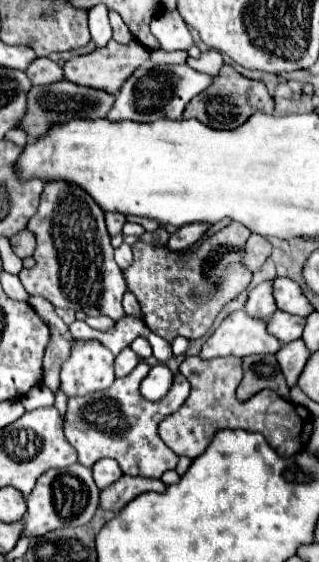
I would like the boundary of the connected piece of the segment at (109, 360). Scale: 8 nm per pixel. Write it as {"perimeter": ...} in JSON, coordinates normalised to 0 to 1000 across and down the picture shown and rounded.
{"perimeter":[[[241,605],[191,655],[191,694],[204,705],[273,705],[342,690],[361,676],[354,637],[354,626],[323,612]]]}

